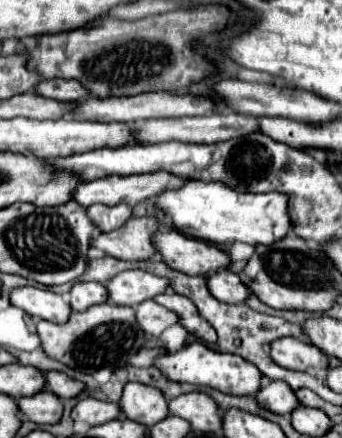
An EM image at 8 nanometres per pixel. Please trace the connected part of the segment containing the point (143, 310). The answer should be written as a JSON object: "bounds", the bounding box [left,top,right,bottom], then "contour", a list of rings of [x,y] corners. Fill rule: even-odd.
{"bounds":[137,300,179,336],"contour":[[[147,300],[147,302],[141,302],[137,308],[137,322],[139,326],[151,334],[151,336],[161,336],[161,332],[173,324],[179,322],[179,316],[163,306],[159,306],[157,302],[153,300]]]}

